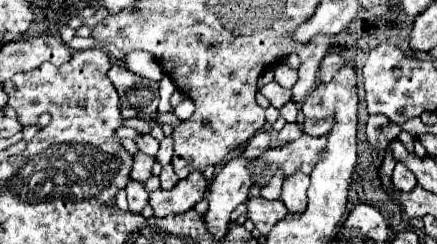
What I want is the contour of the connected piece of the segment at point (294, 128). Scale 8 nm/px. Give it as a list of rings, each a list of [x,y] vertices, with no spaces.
[[[292,122],[292,124],[286,124],[286,126],[278,132],[278,138],[280,138],[280,142],[292,142],[292,140],[296,140],[300,134],[302,134],[300,126],[298,126],[296,122]]]

